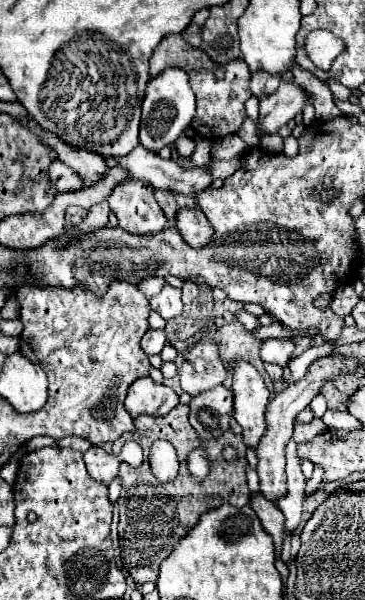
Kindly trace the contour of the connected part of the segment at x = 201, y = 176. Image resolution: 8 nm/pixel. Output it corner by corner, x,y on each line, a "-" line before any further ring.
140,145
126,157
118,157
120,167
128,171
130,177
152,183
156,189
166,189
172,193
198,195
212,185
210,163
204,167
184,169
174,159
164,161
160,155
154,155

